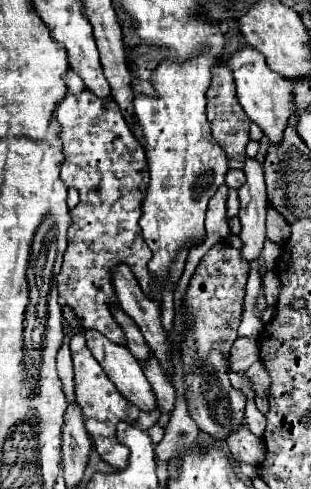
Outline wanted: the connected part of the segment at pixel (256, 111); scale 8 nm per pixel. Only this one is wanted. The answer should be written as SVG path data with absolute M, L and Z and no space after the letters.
M242 46L238 48L234 54L230 54L224 64L232 70L234 74L234 82L236 82L236 96L238 96L238 102L240 106L244 108L244 112L248 114L250 120L254 120L262 130L264 134L268 136L270 142L280 142L282 138L282 132L288 124L288 118L294 114L294 108L292 108L292 92L290 92L290 80L282 78L280 74L272 72L268 66L266 66L266 60L264 56L252 48L252 46Z

